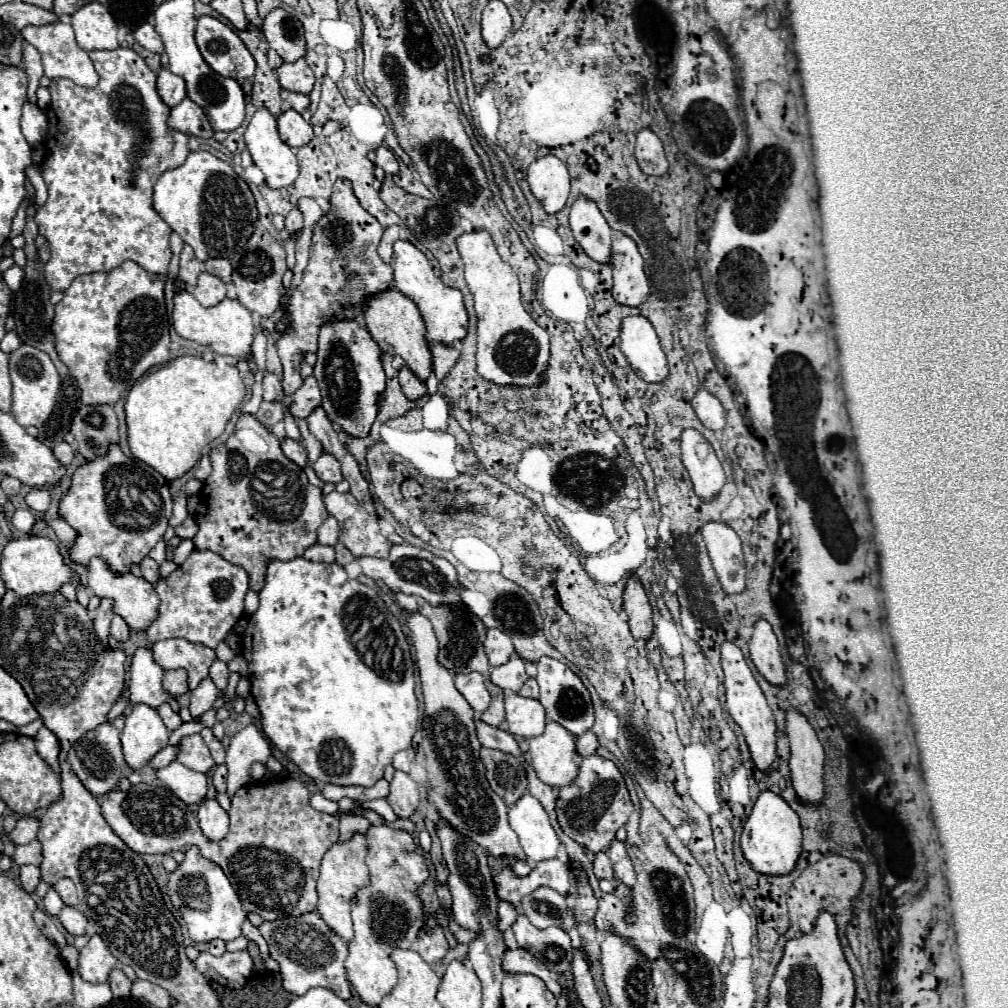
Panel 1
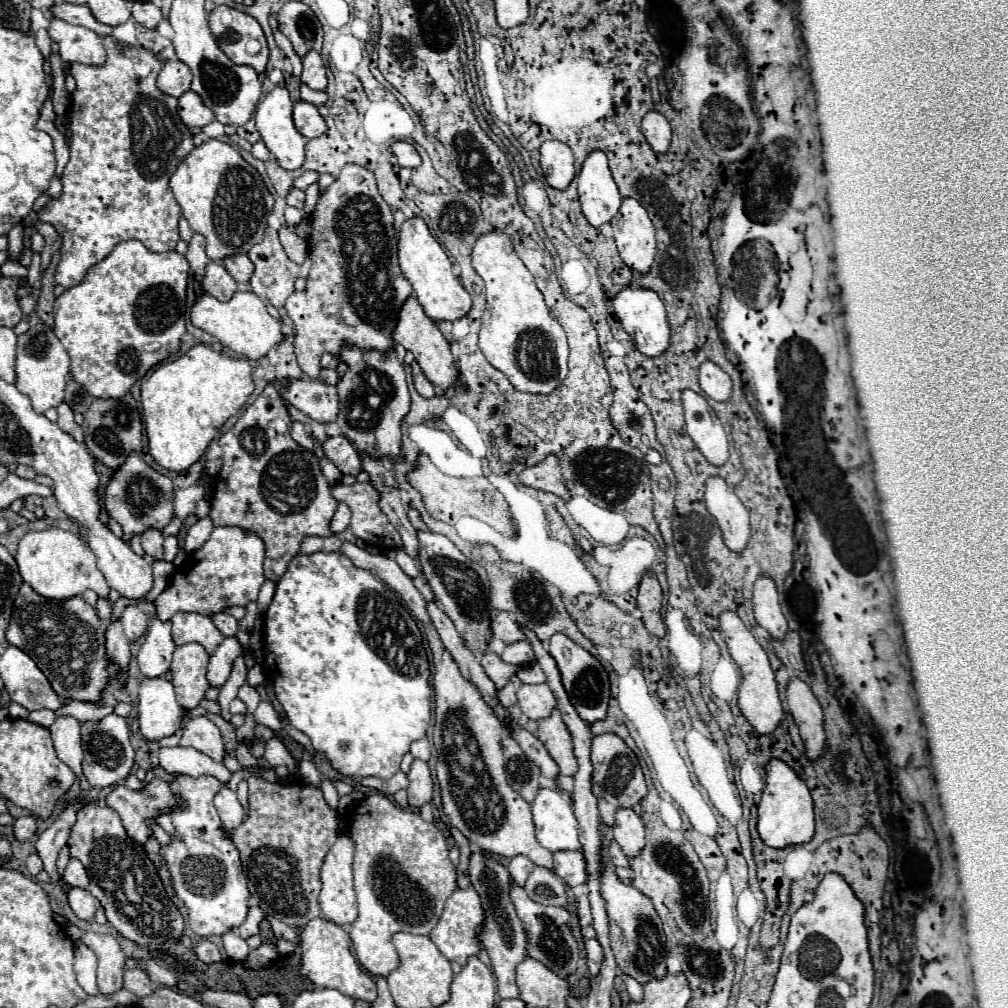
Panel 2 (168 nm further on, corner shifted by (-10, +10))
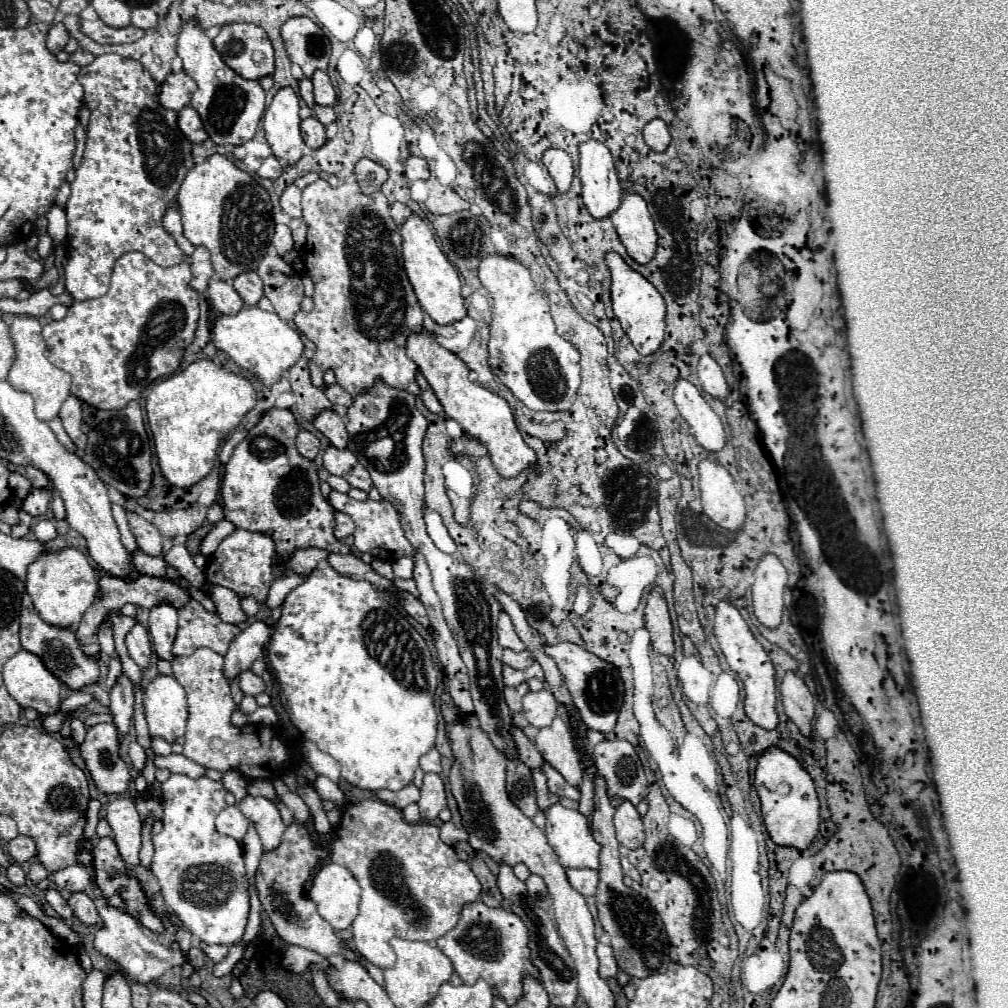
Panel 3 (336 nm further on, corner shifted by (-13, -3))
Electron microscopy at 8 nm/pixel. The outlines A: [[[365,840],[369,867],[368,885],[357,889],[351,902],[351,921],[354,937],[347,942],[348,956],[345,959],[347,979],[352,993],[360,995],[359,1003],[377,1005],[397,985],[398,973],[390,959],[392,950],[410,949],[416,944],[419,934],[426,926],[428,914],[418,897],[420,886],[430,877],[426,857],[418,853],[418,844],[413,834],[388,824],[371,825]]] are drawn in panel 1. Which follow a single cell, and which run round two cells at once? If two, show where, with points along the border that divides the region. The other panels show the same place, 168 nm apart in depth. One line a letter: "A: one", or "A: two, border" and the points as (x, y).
A: one

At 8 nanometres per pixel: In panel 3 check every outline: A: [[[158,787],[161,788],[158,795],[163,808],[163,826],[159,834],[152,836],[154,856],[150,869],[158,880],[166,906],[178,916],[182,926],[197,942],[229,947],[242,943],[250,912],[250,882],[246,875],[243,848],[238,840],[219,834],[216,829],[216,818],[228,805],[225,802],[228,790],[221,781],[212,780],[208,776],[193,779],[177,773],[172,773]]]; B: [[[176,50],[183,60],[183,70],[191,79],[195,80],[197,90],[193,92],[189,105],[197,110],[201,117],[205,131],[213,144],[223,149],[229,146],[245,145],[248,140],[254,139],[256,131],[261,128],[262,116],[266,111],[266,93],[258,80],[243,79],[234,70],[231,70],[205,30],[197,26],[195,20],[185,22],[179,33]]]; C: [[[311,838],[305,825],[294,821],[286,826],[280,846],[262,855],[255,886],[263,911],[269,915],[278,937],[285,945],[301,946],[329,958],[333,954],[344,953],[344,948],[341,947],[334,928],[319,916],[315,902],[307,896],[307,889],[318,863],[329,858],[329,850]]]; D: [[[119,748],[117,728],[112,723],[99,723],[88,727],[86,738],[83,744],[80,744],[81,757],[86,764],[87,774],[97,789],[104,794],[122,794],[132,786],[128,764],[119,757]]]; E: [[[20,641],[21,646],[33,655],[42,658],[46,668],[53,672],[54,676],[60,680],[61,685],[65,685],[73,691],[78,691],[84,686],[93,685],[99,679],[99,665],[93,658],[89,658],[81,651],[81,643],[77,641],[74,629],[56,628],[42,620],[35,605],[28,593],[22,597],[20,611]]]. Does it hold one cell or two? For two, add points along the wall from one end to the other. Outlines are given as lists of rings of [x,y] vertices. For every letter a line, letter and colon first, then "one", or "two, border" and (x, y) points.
A: one
B: one
C: one
D: one
E: one

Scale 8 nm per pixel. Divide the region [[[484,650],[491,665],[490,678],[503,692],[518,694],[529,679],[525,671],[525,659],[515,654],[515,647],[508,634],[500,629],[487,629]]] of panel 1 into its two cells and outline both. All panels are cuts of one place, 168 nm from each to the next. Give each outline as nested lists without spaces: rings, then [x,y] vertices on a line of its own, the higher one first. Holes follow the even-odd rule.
[[[496,628],[487,629],[484,650],[491,667],[504,665],[512,655],[515,655],[515,647],[508,634]]]
[[[515,654],[504,665],[491,667],[490,678],[492,683],[500,687],[505,693],[514,692],[518,694],[522,685],[529,679],[524,662],[525,659]]]

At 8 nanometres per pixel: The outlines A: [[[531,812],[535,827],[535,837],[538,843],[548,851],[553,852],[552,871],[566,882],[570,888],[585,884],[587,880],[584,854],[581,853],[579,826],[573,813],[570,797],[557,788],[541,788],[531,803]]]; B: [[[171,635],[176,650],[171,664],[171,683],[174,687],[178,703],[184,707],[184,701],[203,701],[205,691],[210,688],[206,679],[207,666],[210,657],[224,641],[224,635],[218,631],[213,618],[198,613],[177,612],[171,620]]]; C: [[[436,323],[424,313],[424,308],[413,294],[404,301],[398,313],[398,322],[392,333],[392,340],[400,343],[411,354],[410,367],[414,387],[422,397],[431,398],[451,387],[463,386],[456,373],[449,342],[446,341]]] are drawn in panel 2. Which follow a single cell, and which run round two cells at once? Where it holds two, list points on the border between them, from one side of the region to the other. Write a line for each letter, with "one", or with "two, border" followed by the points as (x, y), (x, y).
A: two, border (580, 850), (562, 849), (553, 852)
B: two, border (176, 646), (188, 642), (198, 642), (210, 656)
C: two, border (412, 360), (414, 359), (417, 362), (423, 374), (438, 391)

